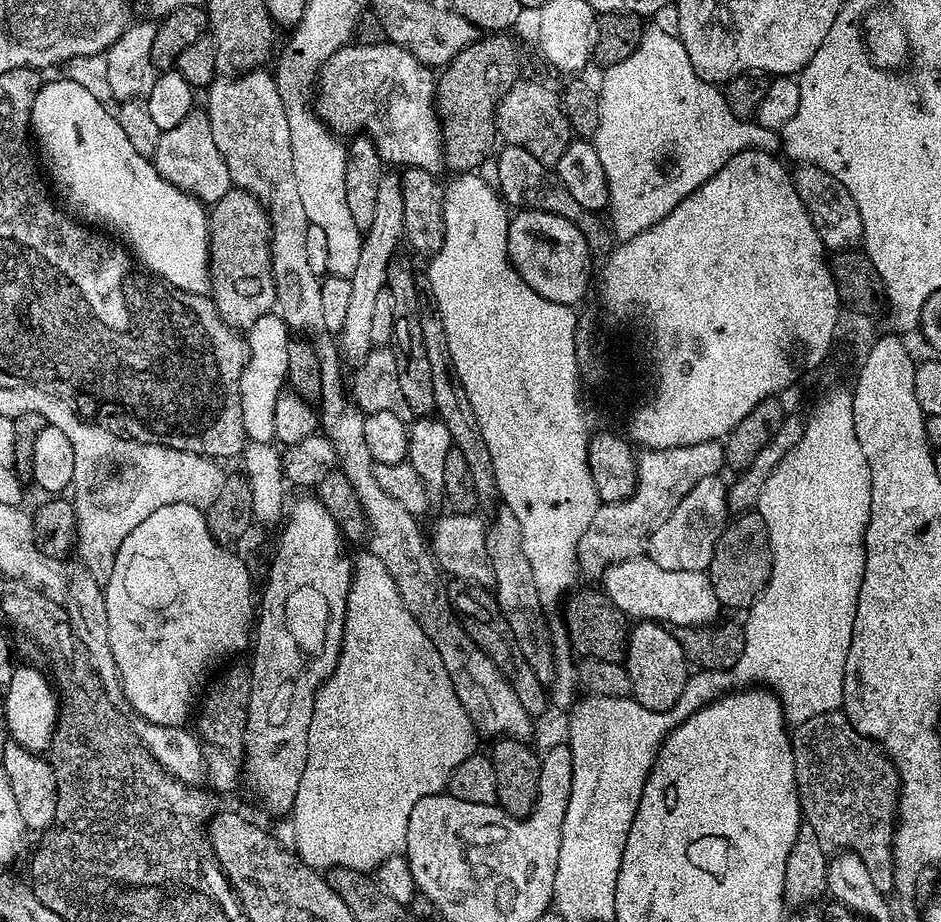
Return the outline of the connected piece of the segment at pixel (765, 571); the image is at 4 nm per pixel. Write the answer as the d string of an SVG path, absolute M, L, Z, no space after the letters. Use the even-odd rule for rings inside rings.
M755 510L739 513L725 527L724 533L714 546L714 558L710 558L707 570L708 581L714 586L721 605L725 609L747 609L756 597L764 591L772 573L772 552L768 549L768 531L766 522ZM736 520L736 521L735 521Z

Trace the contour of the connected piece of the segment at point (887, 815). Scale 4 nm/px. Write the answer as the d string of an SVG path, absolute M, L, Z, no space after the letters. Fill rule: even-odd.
M843 711L808 718L793 729L791 737L805 823L814 830L826 854L839 848L854 853L864 862L876 888L889 893L893 889L892 838L900 796L900 776L892 760L875 741L860 734Z

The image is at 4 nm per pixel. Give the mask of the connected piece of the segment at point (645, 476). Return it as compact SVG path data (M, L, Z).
M718 440L698 442L694 446L674 446L666 449L649 448L641 451L636 465L636 492L622 502L601 504L600 509L594 514L590 526L586 526L586 534L582 534L582 538L578 542L576 563L579 571L581 573L589 572L590 575L600 578L603 577L609 564L617 560L628 560L631 556L641 555L647 549L648 539L652 537L652 532L658 530L658 526L662 526L662 522L666 518L670 518L674 506L678 506L678 502L682 502L682 498L686 494L690 494L690 490L698 481L707 476L717 475L724 467L724 446Z

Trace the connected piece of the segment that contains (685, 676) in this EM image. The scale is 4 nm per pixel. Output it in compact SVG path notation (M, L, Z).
M640 620L631 625L628 650L622 663L629 674L631 699L649 710L665 712L667 708L674 707L678 702L678 694L684 692L689 682L690 665L675 631L654 620Z

